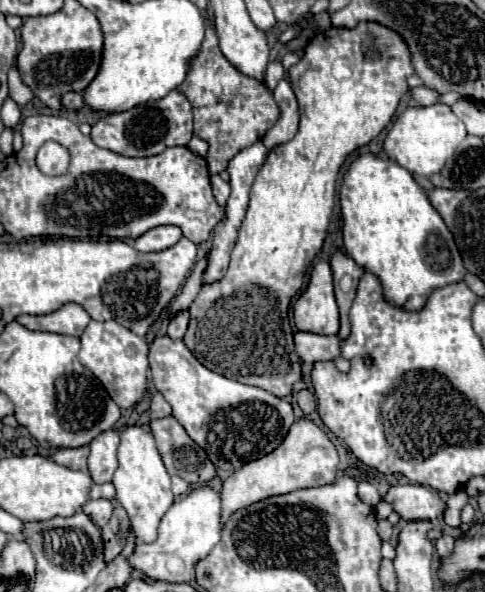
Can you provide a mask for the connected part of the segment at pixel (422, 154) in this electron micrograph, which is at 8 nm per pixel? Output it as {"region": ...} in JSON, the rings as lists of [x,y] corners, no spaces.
{"region":[[[437,102],[433,106],[407,108],[387,132],[383,150],[391,160],[395,160],[409,172],[417,176],[431,176],[445,166],[447,158],[455,152],[457,142],[461,142],[465,136],[465,124],[453,114],[449,106]]]}

